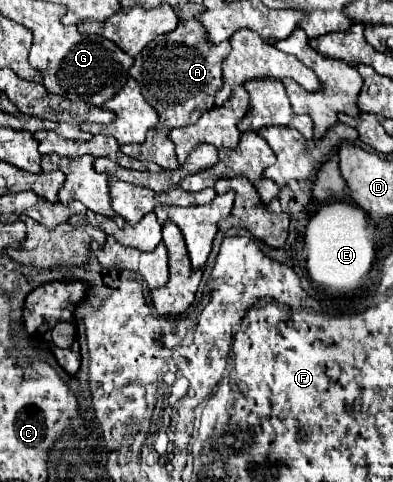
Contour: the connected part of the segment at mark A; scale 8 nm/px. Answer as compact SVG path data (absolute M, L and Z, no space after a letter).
M178 17L178 19L180 19L178 27L174 31L162 35L160 39L150 41L144 47L144 51L134 57L134 65L130 67L130 75L138 81L144 99L158 111L160 121L152 129L152 133L146 135L144 143L140 143L140 145L132 143L132 145L122 145L120 147L122 153L126 153L128 157L134 157L134 159L140 159L140 161L154 161L162 169L176 169L180 165L176 161L174 147L172 147L172 141L168 139L168 133L174 127L184 127L184 125L196 123L202 117L204 111L210 111L214 107L214 95L222 87L222 61L230 53L230 43L228 41L222 41L218 45L210 43L208 35L206 35L206 29L194 17Z

